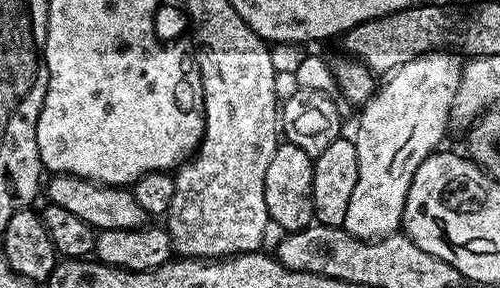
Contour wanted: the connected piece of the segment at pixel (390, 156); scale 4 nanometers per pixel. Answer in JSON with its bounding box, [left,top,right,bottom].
[343,49,463,239]

